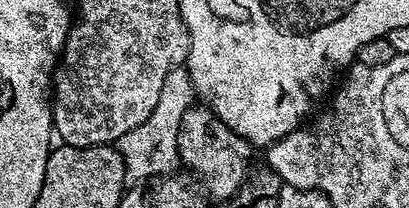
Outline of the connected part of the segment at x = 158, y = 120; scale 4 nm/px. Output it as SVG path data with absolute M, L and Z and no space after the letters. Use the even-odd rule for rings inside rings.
M186 65L174 66L169 76L165 76L165 82L161 84L161 96L157 96L153 112L149 112L149 116L141 124L137 124L137 128L125 132L125 136L118 140L117 149L127 178L132 183L142 184L152 178L161 178L172 173L180 165L177 132L181 128L181 116L185 116L194 98L195 89Z

